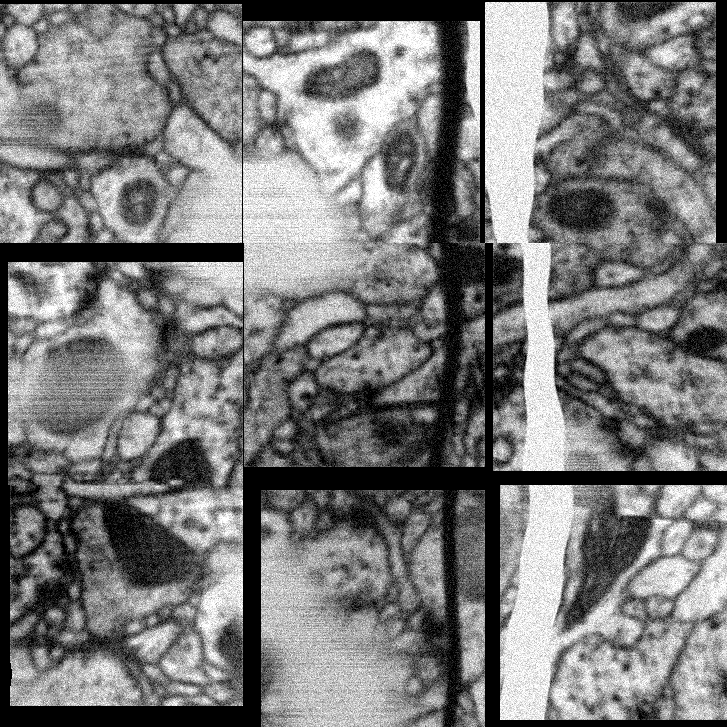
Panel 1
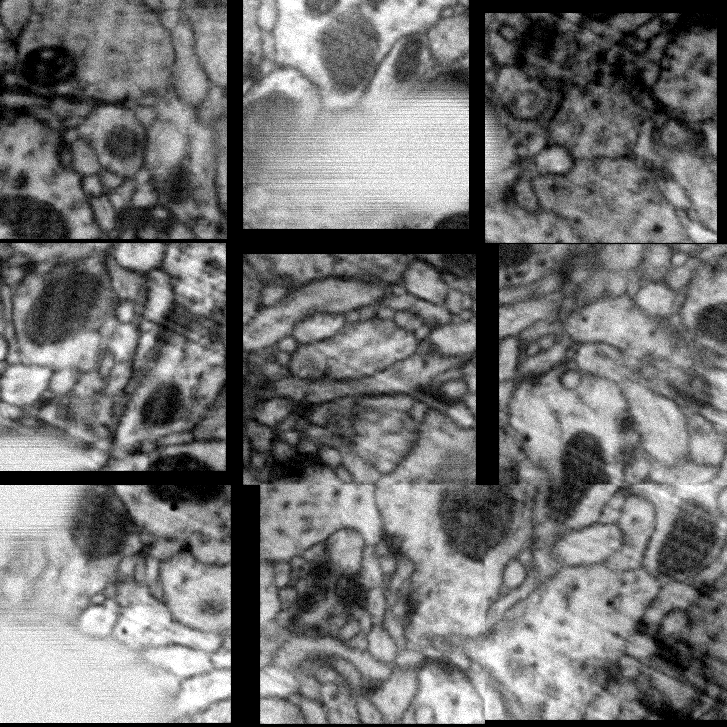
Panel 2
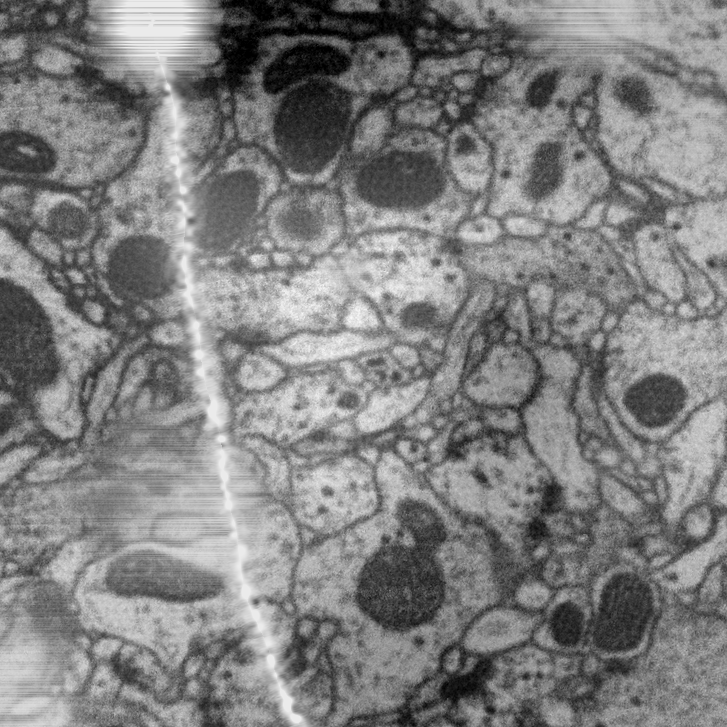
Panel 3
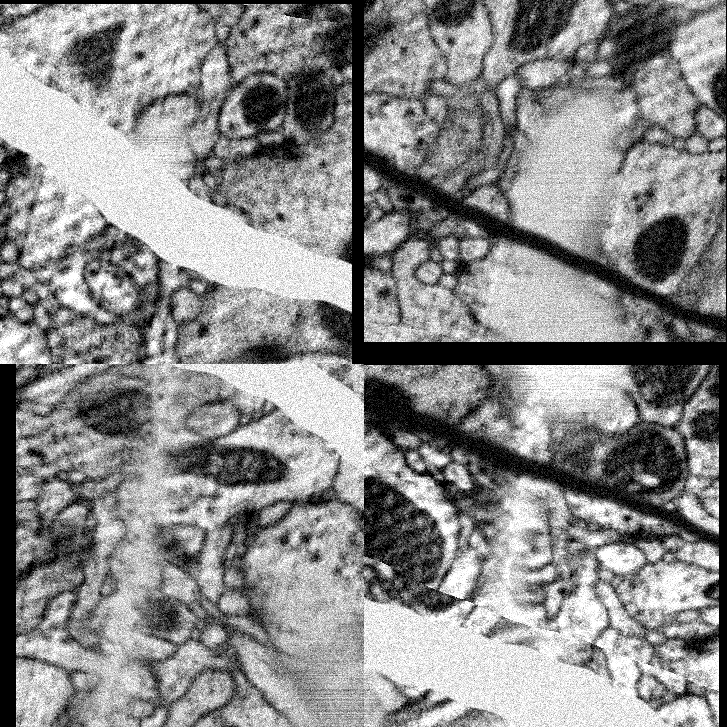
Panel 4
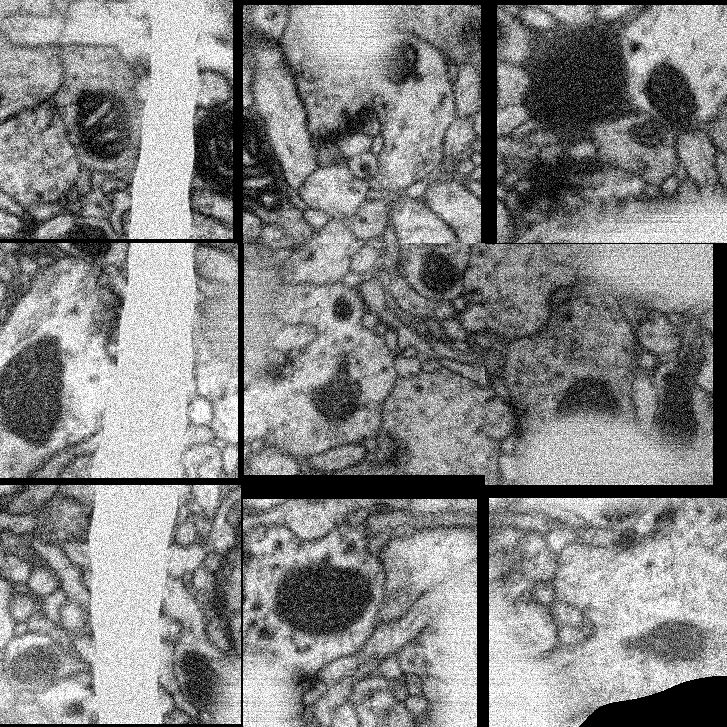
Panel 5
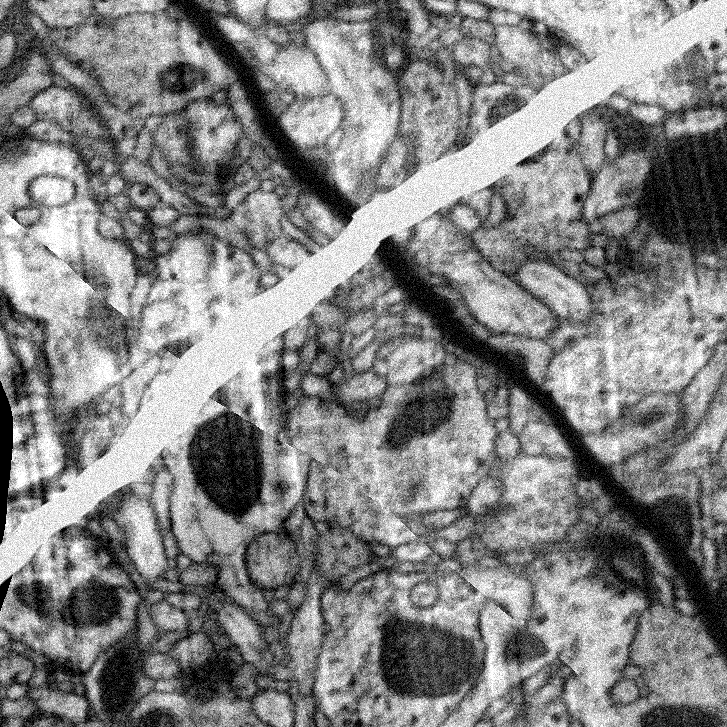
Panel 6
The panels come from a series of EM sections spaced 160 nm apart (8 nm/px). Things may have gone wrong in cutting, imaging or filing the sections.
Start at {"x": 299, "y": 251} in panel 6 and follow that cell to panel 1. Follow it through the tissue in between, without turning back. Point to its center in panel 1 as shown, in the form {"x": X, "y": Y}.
{"x": 337, "y": 340}

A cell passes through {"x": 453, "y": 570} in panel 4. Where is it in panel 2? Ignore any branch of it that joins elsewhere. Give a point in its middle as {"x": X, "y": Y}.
{"x": 22, "y": 386}

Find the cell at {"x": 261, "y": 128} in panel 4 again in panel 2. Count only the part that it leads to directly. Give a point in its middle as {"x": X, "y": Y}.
{"x": 638, "y": 522}

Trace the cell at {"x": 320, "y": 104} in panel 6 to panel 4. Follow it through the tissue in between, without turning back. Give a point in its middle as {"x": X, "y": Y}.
{"x": 611, "y": 412}

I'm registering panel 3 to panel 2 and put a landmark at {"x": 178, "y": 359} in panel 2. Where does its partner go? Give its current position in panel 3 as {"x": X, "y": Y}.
{"x": 138, "y": 455}

